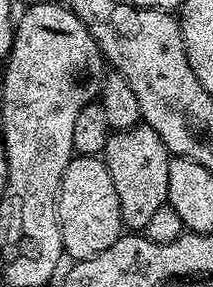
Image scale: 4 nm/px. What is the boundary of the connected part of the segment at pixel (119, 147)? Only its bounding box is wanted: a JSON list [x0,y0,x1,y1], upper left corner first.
[105,124,172,231]

